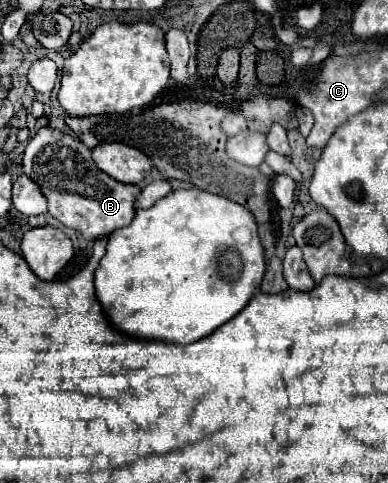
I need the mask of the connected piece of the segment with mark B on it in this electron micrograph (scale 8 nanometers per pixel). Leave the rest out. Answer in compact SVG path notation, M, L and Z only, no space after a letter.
M43 126L29 140L23 158L23 172L41 186L49 204L49 214L63 226L79 230L87 240L97 240L113 230L125 228L135 216L133 204L141 190L131 184L115 182L111 176L101 172L91 158L91 150L81 140L63 134L57 128Z

